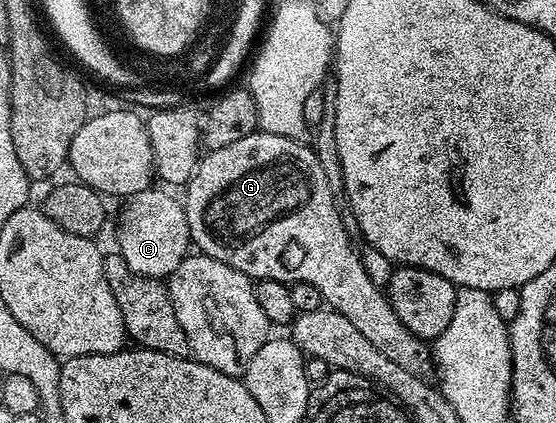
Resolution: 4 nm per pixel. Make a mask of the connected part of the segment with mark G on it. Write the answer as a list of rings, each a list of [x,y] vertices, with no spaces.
[[[258,129],[243,136],[243,140],[235,140],[235,144],[208,151],[183,187],[183,205],[192,245],[200,253],[223,260],[223,264],[243,272],[251,280],[266,278],[286,284],[302,282],[319,288],[322,303],[347,316],[347,320],[351,320],[351,324],[355,324],[355,328],[359,328],[359,332],[363,332],[383,356],[395,360],[395,364],[407,368],[407,372],[428,379],[435,367],[426,339],[409,331],[399,316],[395,316],[386,291],[372,283],[371,276],[364,270],[358,247],[353,247],[349,230],[337,211],[325,166],[317,159],[316,152],[303,143],[296,138],[275,136]]]

